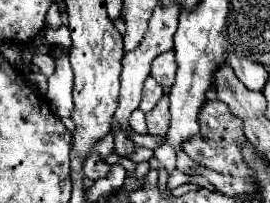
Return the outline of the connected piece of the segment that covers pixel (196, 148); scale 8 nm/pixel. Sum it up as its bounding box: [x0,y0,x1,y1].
[182,101,254,177]

